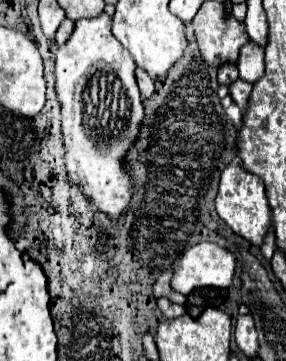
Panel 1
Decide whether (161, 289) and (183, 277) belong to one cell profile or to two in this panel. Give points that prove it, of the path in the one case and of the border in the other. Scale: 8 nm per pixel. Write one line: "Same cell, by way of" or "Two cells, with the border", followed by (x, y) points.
Two cells, with the border (173, 269), (173, 278), (171, 281), (172, 288), (175, 288), (176, 292), (181, 292), (182, 294), (187, 295)

